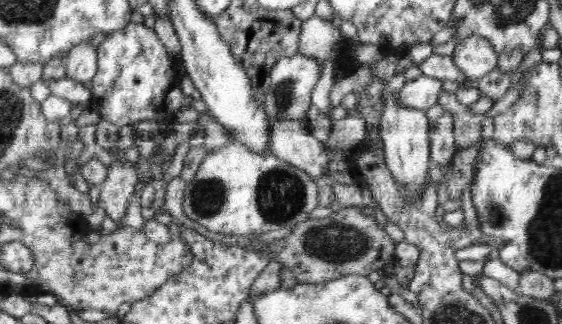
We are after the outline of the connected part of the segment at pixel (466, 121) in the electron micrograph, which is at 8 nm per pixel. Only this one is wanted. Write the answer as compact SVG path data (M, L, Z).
M445 90L441 92L438 103L454 119L454 146L456 150L473 146L478 141L481 122L486 118L485 114L470 114L468 107L456 100L455 94Z

